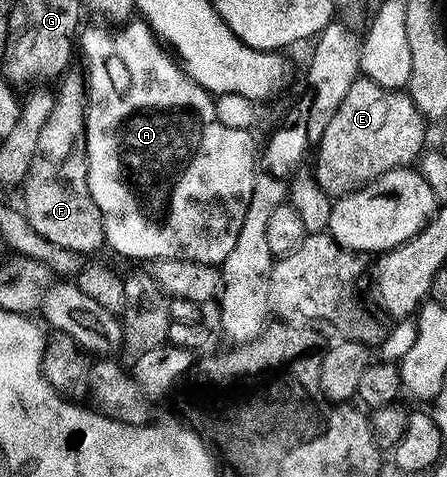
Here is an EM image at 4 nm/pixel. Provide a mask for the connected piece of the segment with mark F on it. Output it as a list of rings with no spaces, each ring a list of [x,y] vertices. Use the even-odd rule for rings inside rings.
[[[72,70],[59,81],[60,89],[55,89],[56,101],[50,110],[50,118],[46,126],[42,126],[42,134],[38,134],[38,146],[32,153],[32,165],[28,167],[28,179],[23,181],[24,217],[46,238],[46,242],[54,242],[66,250],[74,250],[81,254],[96,252],[105,247],[104,219],[94,202],[88,185],[88,151],[86,150],[86,130],[84,129],[84,106],[86,103],[86,89],[84,78],[79,71]]]

